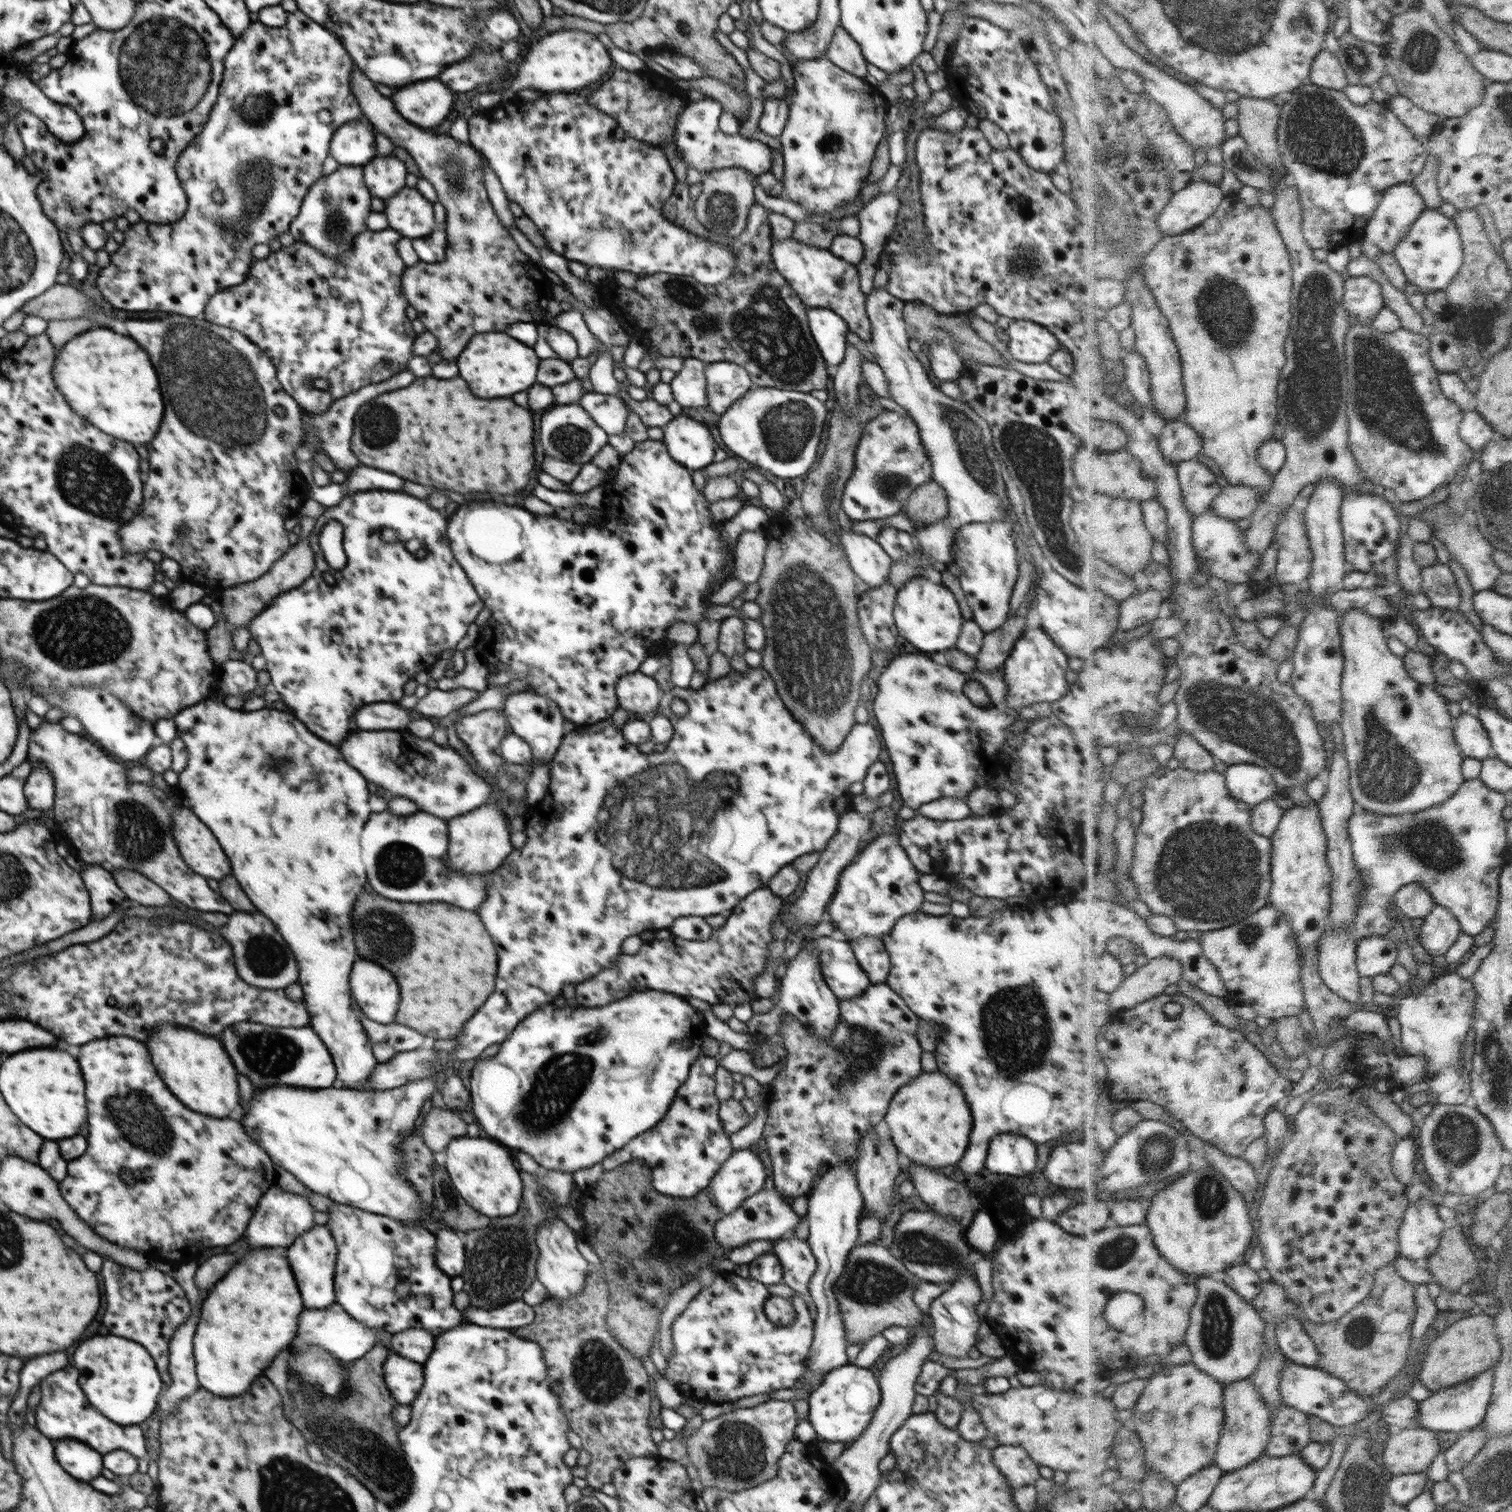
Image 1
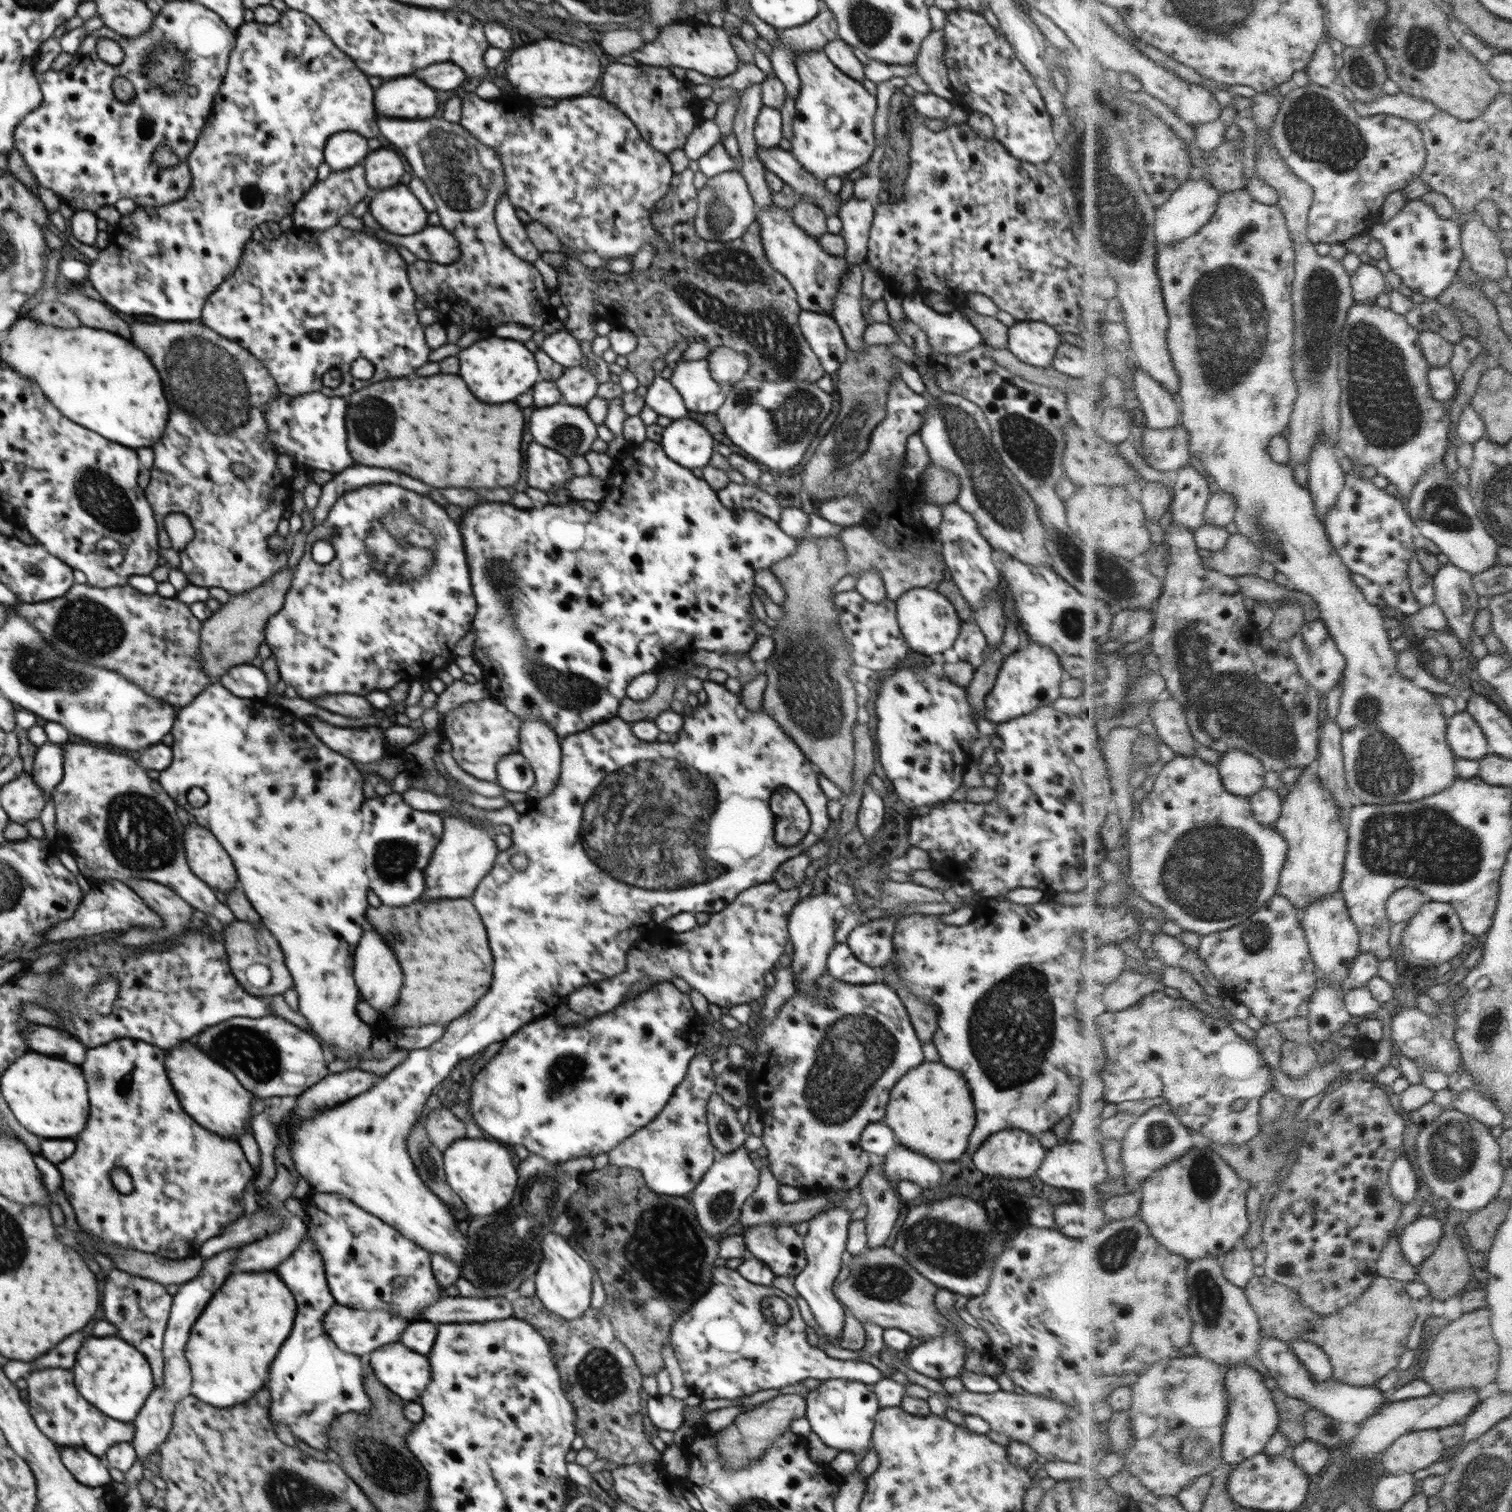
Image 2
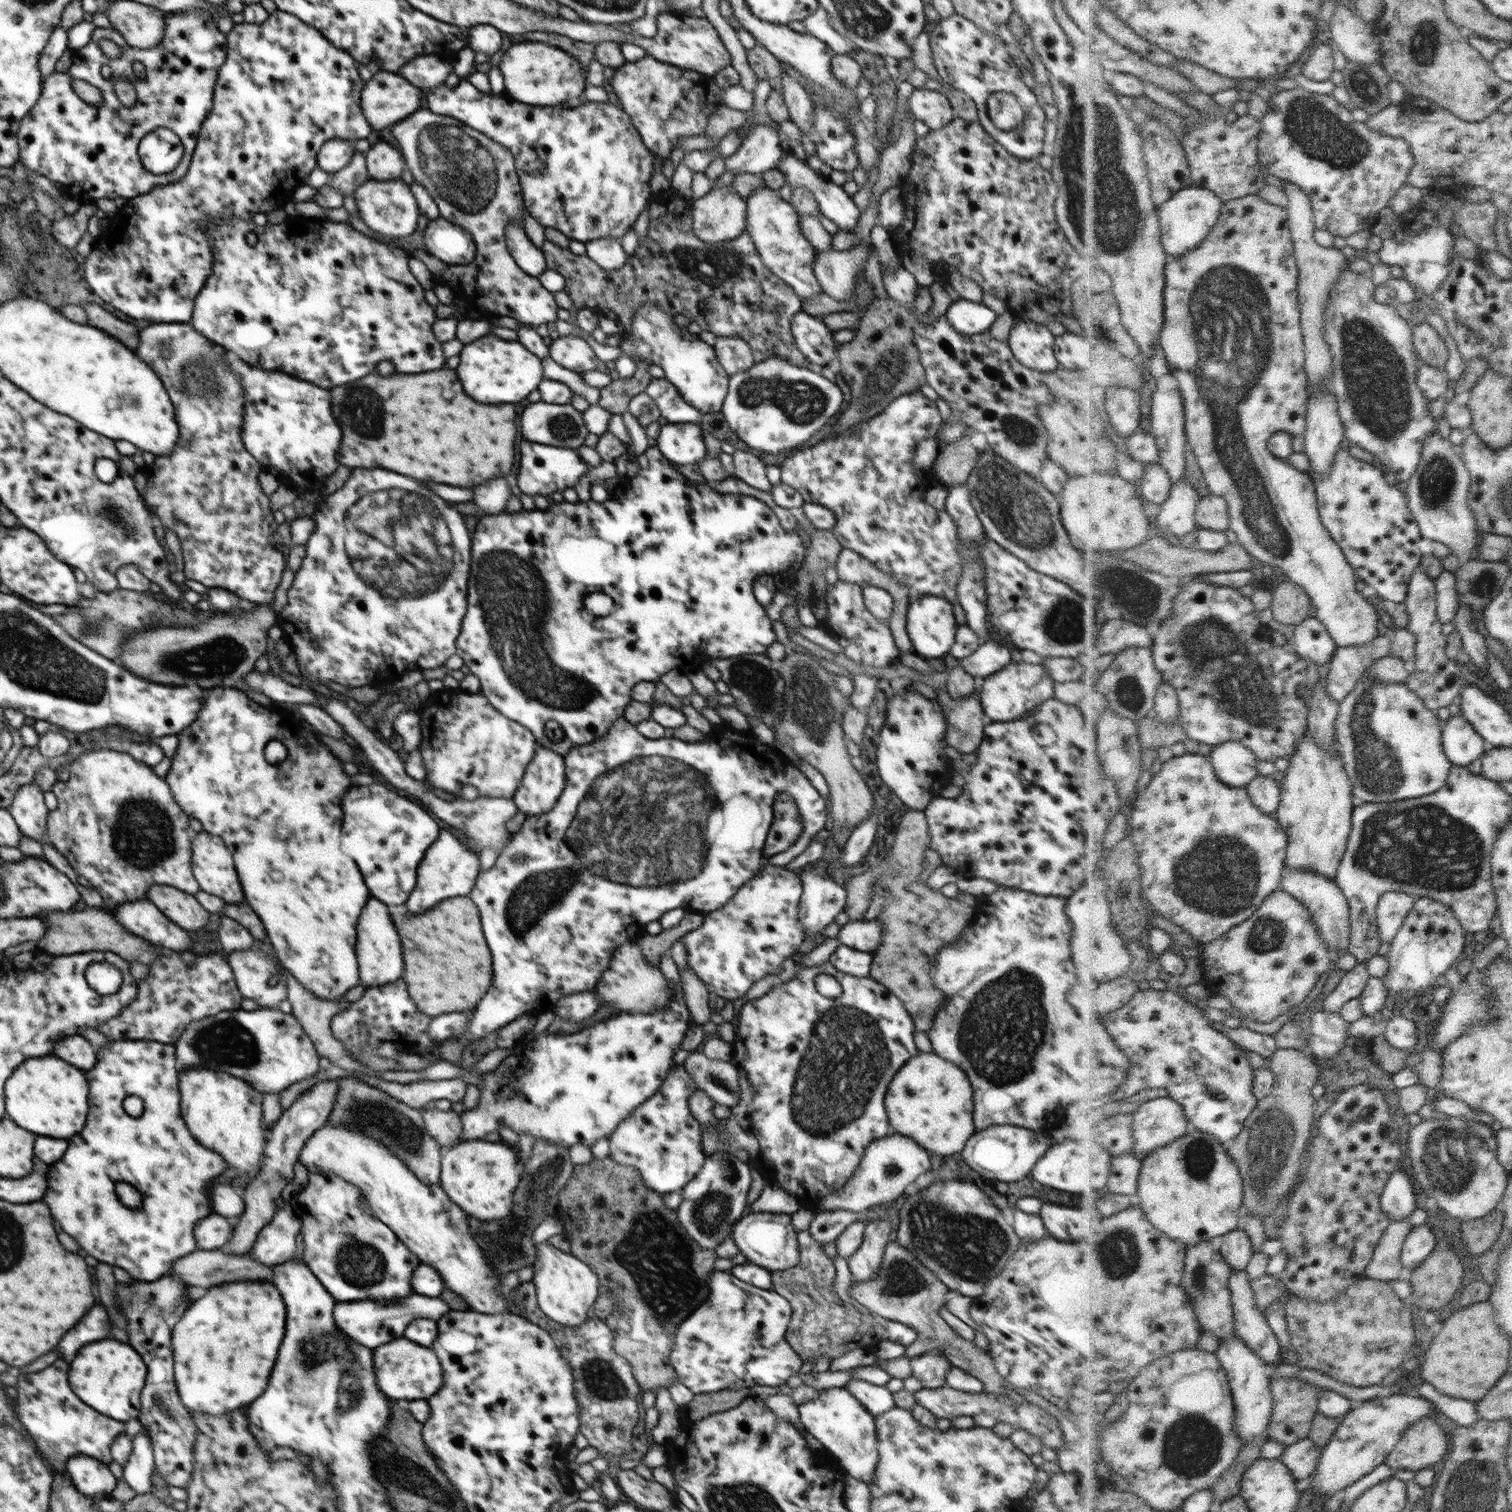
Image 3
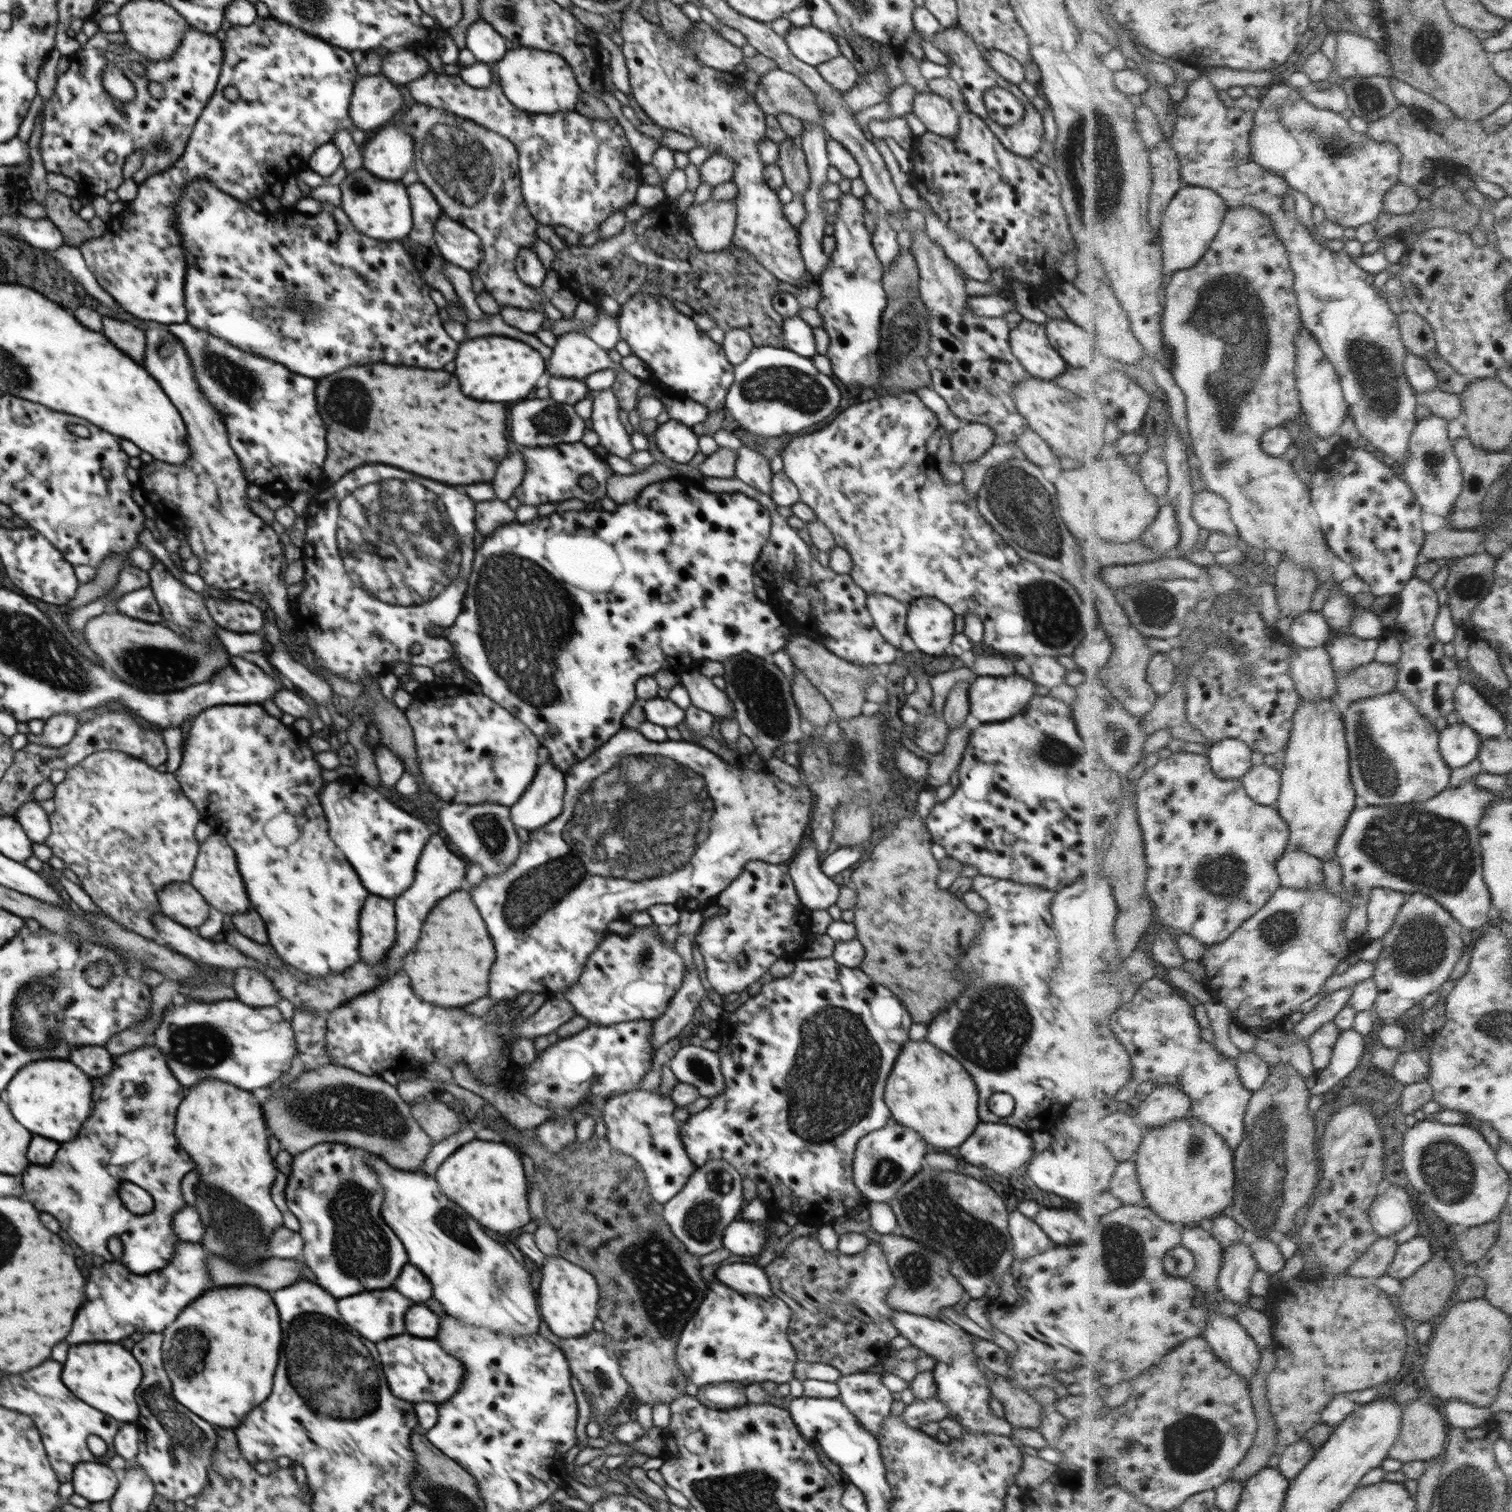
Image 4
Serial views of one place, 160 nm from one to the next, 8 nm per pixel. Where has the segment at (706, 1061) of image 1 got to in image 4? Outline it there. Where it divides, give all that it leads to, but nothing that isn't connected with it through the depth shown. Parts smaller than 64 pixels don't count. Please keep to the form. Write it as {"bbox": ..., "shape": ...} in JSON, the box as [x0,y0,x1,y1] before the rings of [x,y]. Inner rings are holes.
{"bbox":[602,1087,697,1205],"shape":[[[659,1087],[610,1096],[602,1111],[609,1145],[637,1160],[644,1171],[651,1197],[661,1205],[667,1203],[688,1182],[697,1166],[690,1160],[672,1113],[676,1106],[670,1094],[662,1095]]]}

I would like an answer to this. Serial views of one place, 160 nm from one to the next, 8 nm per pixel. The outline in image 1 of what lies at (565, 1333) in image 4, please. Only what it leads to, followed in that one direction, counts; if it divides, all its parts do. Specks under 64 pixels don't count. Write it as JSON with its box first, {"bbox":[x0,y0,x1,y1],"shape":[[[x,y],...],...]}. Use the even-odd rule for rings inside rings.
{"bbox":[535,1217,590,1299],"shape":[[[550,1217],[543,1225],[537,1228],[535,1241],[539,1256],[535,1266],[536,1279],[548,1291],[548,1298],[571,1299],[583,1291],[586,1277],[590,1273],[588,1262],[577,1249],[580,1238],[560,1217]]]}

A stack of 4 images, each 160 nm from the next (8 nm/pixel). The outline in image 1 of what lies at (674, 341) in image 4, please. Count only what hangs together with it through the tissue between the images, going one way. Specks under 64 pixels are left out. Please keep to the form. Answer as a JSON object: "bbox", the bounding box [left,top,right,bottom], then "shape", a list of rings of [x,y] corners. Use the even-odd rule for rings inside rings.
{"bbox":[669,358,707,408],"shape":[[[695,358],[683,359],[682,368],[669,383],[673,399],[686,408],[707,407],[705,368],[707,363]]]}

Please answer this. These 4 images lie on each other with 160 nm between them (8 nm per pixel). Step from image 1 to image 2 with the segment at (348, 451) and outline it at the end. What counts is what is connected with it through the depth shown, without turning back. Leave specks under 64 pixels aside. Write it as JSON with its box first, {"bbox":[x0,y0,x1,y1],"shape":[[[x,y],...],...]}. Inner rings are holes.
{"bbox":[265,392,354,475],"shape":[[[305,392],[300,396],[279,393],[267,404],[265,419],[268,438],[278,454],[292,456],[298,464],[335,475],[354,464],[348,452],[345,397],[326,396],[321,392]]]}

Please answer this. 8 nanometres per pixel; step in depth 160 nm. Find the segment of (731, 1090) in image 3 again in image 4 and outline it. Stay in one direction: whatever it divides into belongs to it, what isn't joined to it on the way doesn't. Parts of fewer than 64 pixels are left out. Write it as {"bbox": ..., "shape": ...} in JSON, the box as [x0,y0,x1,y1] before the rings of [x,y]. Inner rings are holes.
{"bbox":[670,1046,725,1098],"shape":[[[684,1046],[670,1060],[670,1068],[679,1082],[695,1086],[706,1098],[714,1098],[725,1089],[720,1056],[701,1046]]]}

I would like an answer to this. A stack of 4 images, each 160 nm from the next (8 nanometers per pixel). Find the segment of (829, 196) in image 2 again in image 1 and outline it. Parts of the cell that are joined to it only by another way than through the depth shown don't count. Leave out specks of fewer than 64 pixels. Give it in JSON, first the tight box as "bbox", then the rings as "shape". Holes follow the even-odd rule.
{"bbox":[675,97,772,177],"shape":[[[707,97],[698,102],[691,102],[677,116],[675,134],[675,154],[681,158],[688,169],[710,174],[714,170],[724,168],[742,168],[758,177],[772,172],[772,148],[740,134],[727,135],[719,129],[719,119],[724,114],[722,106],[712,98]]]}

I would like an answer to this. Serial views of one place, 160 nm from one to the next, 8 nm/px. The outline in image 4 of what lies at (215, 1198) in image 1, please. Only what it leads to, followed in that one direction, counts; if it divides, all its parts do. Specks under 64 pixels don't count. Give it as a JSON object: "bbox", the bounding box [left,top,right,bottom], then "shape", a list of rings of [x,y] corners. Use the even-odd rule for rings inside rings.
{"bbox":[23,1043,196,1276],"shape":[[[154,1043],[132,1052],[126,1052],[114,1058],[114,1066],[110,1074],[104,1078],[92,1078],[92,1116],[80,1128],[76,1140],[60,1146],[52,1164],[32,1165],[23,1172],[24,1199],[31,1202],[39,1212],[48,1212],[56,1218],[62,1228],[70,1234],[70,1238],[88,1254],[101,1256],[112,1262],[114,1257],[108,1250],[110,1238],[120,1238],[123,1254],[120,1258],[130,1272],[144,1276],[149,1272],[160,1270],[174,1259],[174,1250],[179,1243],[179,1236],[173,1229],[173,1218],[176,1213],[188,1206],[180,1191],[182,1178],[195,1170],[196,1163],[179,1143],[175,1135],[176,1114],[186,1088],[170,1072],[164,1054]],[[143,1084],[146,1092],[138,1093],[136,1088]],[[124,1182],[133,1182],[141,1186],[153,1198],[154,1209],[148,1214],[134,1214],[121,1201],[118,1189]]]}

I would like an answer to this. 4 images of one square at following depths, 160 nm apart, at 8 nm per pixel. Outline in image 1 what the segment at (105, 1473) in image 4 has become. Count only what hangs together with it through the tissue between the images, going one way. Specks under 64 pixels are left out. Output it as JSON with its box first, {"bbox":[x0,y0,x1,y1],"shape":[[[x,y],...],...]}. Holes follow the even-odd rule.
{"bbox":[53,1438,103,1483],"shape":[[[63,1438],[53,1441],[56,1461],[70,1476],[90,1483],[102,1476],[103,1456],[81,1440]]]}

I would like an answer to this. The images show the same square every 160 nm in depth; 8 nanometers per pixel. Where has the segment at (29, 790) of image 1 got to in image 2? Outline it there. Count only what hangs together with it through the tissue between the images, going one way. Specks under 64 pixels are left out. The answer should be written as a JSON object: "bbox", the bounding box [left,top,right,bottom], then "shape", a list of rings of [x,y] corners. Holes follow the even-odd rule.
{"bbox":[31,742,63,792],"shape":[[[46,742],[37,747],[31,778],[42,792],[53,792],[63,778],[63,750],[60,743]]]}

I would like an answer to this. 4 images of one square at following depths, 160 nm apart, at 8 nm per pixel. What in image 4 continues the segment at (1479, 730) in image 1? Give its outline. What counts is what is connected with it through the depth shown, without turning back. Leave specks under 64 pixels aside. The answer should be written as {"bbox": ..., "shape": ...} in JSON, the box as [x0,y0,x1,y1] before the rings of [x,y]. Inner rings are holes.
{"bbox":[1441,720,1483,769],"shape":[[[1463,720],[1441,731],[1441,751],[1452,769],[1472,764],[1483,750],[1483,737]]]}

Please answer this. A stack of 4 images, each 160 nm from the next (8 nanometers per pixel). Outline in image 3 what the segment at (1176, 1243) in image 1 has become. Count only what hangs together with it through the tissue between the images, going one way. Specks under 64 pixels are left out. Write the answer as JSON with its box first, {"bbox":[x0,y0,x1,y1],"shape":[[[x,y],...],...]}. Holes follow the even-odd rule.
{"bbox":[1137,1128,1245,1247],"shape":[[[1192,1128],[1188,1135],[1179,1138],[1170,1146],[1155,1150],[1144,1159],[1137,1200],[1144,1207],[1152,1224],[1161,1228],[1162,1232],[1169,1234],[1174,1240],[1181,1240],[1190,1247],[1237,1230],[1240,1220],[1245,1216],[1245,1189],[1245,1178],[1240,1165],[1220,1138]]]}

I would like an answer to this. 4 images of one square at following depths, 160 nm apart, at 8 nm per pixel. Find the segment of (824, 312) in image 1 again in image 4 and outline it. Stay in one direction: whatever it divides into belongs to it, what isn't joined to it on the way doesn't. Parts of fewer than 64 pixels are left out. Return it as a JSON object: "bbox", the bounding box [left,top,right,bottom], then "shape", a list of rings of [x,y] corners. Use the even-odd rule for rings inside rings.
{"bbox":[783,315,816,358],"shape":[[[797,315],[783,317],[783,337],[788,349],[804,358],[816,356],[814,327]]]}

